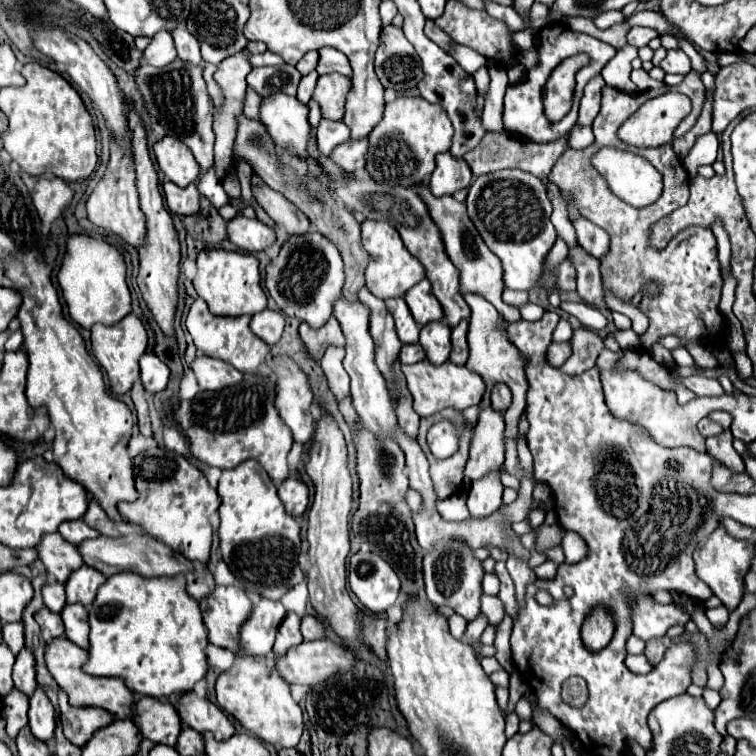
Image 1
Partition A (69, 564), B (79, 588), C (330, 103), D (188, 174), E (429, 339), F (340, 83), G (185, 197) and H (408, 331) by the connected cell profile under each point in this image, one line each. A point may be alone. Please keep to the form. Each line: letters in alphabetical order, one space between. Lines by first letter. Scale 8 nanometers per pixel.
A
B
C F
D
E
G
H

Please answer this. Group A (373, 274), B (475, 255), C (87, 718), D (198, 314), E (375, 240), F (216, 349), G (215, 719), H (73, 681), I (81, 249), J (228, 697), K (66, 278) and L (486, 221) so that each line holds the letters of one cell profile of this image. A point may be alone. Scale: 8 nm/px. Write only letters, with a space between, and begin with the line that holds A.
A E
B
C
D F
G
H
I K
J
L

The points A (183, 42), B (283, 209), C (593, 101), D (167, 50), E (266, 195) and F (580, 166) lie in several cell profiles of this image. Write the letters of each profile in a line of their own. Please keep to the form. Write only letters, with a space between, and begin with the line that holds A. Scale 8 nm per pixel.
A
B E
C
D
F

